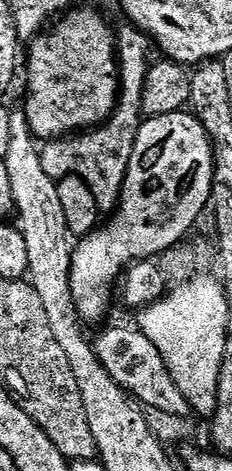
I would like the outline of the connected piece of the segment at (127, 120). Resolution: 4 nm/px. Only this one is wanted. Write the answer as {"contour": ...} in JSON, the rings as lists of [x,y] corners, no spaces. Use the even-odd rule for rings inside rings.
{"contour":[[[124,24],[115,35],[114,42],[118,47],[120,92],[112,117],[107,122],[87,132],[77,133],[67,140],[45,141],[40,151],[42,167],[48,176],[55,180],[68,175],[83,178],[100,200],[115,199],[119,195],[124,174],[128,171],[128,161],[136,143],[136,131],[140,129],[142,121],[142,88],[150,65],[150,57],[148,58],[150,38],[144,31]]]}

